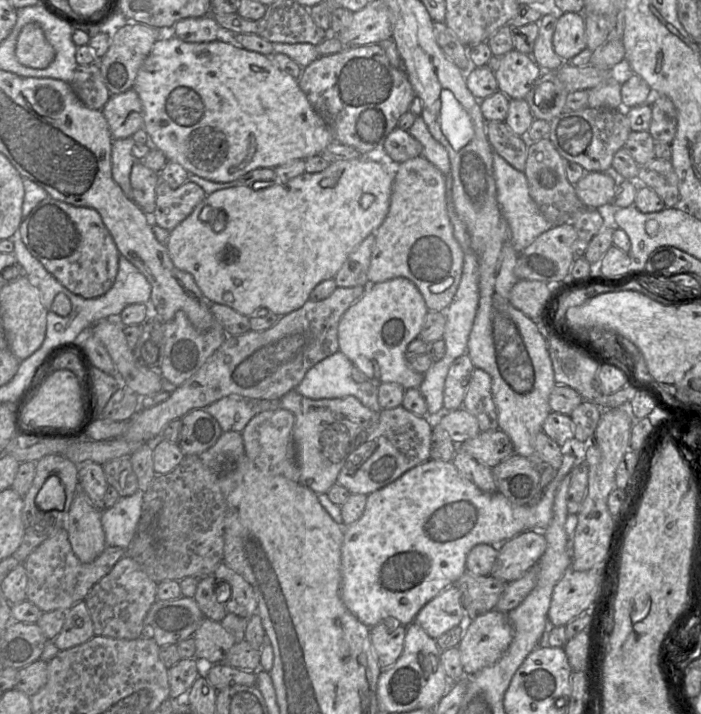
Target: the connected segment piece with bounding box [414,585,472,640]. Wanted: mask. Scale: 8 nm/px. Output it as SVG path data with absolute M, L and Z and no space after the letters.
M456 585L447 587L425 604L414 620L415 623L421 626L435 640L456 626L464 626L467 621L472 620L466 620L466 614L462 604L462 594Z

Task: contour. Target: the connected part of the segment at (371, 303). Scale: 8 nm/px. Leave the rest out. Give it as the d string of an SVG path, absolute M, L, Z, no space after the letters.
M404 277L370 284L339 321L339 350L370 380L395 382L405 390L418 388L424 374L411 368L406 348L418 338L427 311L422 294L414 283Z

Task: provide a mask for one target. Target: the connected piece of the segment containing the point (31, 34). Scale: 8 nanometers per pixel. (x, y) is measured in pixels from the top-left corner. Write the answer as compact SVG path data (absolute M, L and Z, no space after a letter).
M36 22L26 24L19 33L15 55L26 67L43 69L55 58L55 50L47 41L41 26Z

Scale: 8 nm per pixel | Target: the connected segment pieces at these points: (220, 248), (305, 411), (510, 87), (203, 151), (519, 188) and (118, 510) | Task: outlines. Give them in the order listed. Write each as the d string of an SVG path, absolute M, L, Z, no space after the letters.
M367 155L352 160L332 162L325 170L317 173L303 173L287 182L255 190L246 185L219 189L206 197L193 209L179 225L170 231L166 247L173 264L180 270L190 273L206 300L210 303L227 305L247 317L256 311L268 311L283 316L300 308L310 296L311 291L321 281L334 278L348 255L385 219L390 205L390 196L394 182L394 165L379 163L368 159Z
M290 390L277 400L253 401L256 414L283 408L294 415L293 438L300 470L299 482L316 494L327 493L336 483L348 455L377 424L379 412L365 407L356 397L310 399Z
M515 49L500 57L498 69L495 71L498 90L510 99L525 99L542 70L531 55Z
M175 36L169 39L158 39L140 67L132 89L137 92L143 105L143 128L149 136L150 144L162 151L168 161L176 162L187 172L209 181L229 182L256 168L275 168L296 159L306 160L309 157L319 155L334 141L331 130L311 106L305 93L299 87L297 79L277 68L269 56L249 51L235 43L225 43L218 40L190 43Z
M494 151L493 168L497 189L497 202L506 219L511 236L511 243L519 253L528 247L540 234L554 227L540 212L529 194L524 172L512 167L503 157Z
M137 491L131 496L121 497L115 505L102 511L101 523L107 547L127 550L135 536L142 516L144 492Z

